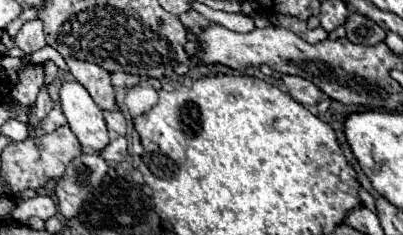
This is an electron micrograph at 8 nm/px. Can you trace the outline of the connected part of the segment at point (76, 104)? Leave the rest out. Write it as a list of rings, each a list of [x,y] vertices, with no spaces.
[[[72,79],[62,83],[60,105],[82,149],[98,153],[108,145],[108,131],[102,109],[92,101],[90,93],[78,81]]]

